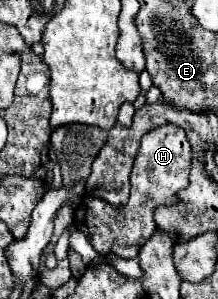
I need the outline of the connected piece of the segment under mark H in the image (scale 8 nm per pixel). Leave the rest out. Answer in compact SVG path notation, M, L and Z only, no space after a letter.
M163 125L157 127L153 131L149 131L147 135L143 135L141 139L141 147L137 151L137 157L133 161L133 171L131 171L131 199L123 209L115 209L111 205L107 205L105 201L99 201L95 197L85 197L79 207L75 209L75 227L85 233L85 237L89 239L89 243L99 251L99 253L115 253L117 257L129 259L135 257L137 251L143 247L145 239L151 237L151 233L157 229L155 221L153 221L153 211L157 205L161 203L175 203L179 201L179 191L187 187L187 173L191 169L191 147L187 145L187 135L183 133L183 129L175 127L175 125Z

